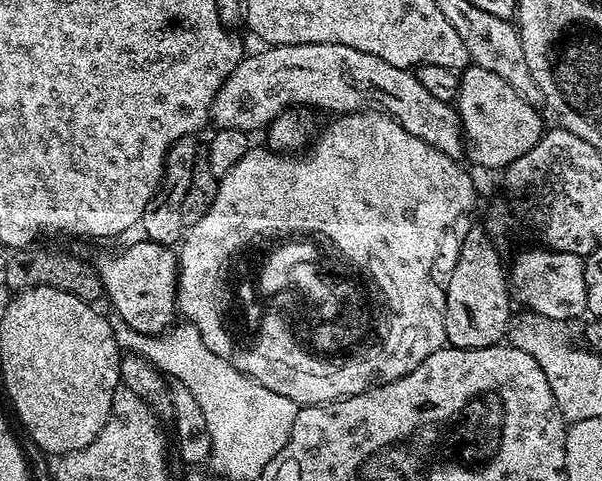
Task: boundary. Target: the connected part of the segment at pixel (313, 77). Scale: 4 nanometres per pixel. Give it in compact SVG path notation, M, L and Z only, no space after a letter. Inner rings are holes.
M295 43L261 48L265 49L250 57L242 56L231 75L227 75L223 87L219 87L209 109L217 129L238 129L252 134L253 129L264 130L280 113L294 107L318 105L321 109L334 109L337 115L380 107L411 135L443 151L443 155L457 159L466 152L467 142L456 108L428 93L416 72L391 67L379 55L367 55L367 51L355 51L355 47L343 47L343 43Z

